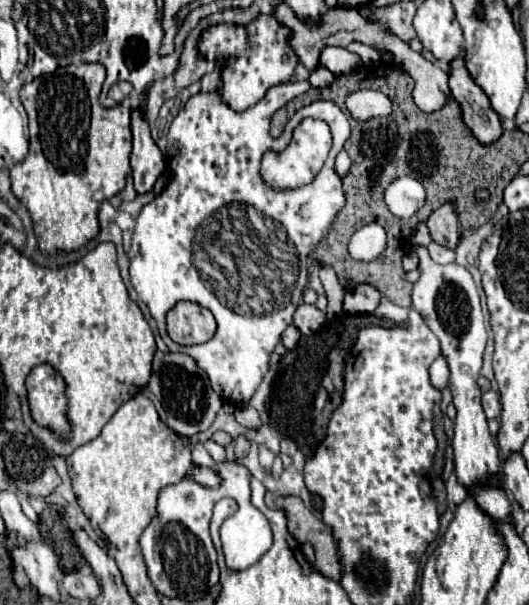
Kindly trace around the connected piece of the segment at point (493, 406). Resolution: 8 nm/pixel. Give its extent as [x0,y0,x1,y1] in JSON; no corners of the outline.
[483,390,501,420]

